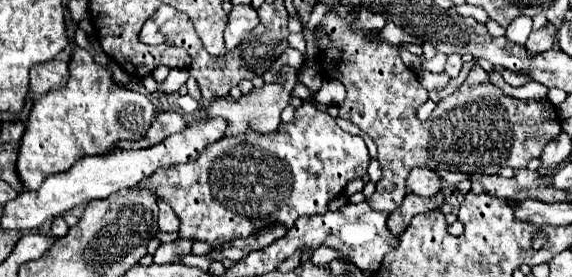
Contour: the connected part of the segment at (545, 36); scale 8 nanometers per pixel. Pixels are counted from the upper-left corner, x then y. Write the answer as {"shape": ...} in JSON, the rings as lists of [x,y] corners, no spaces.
{"shape":[[[551,23],[545,27],[545,29],[539,29],[539,31],[533,31],[525,43],[525,49],[527,49],[527,55],[529,57],[537,57],[541,55],[543,51],[547,49],[553,49],[553,37],[555,37],[555,29],[551,27]]]}

